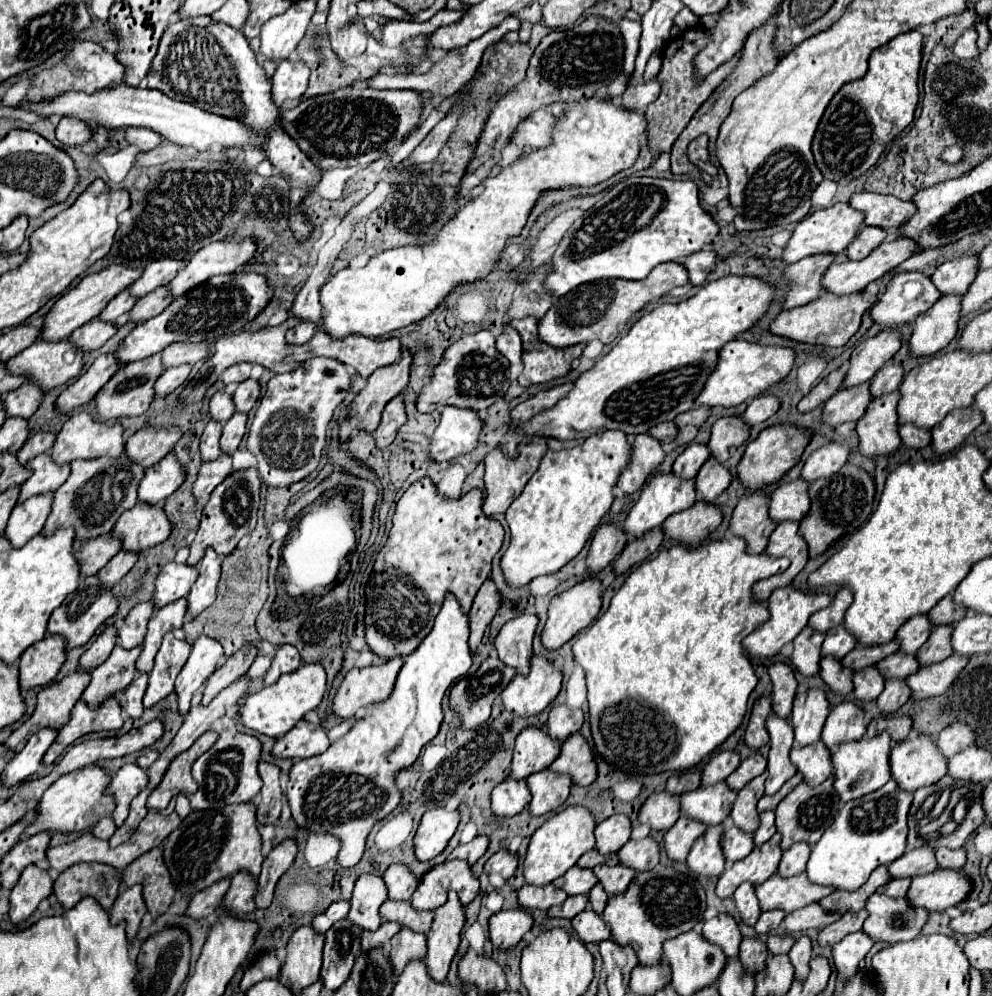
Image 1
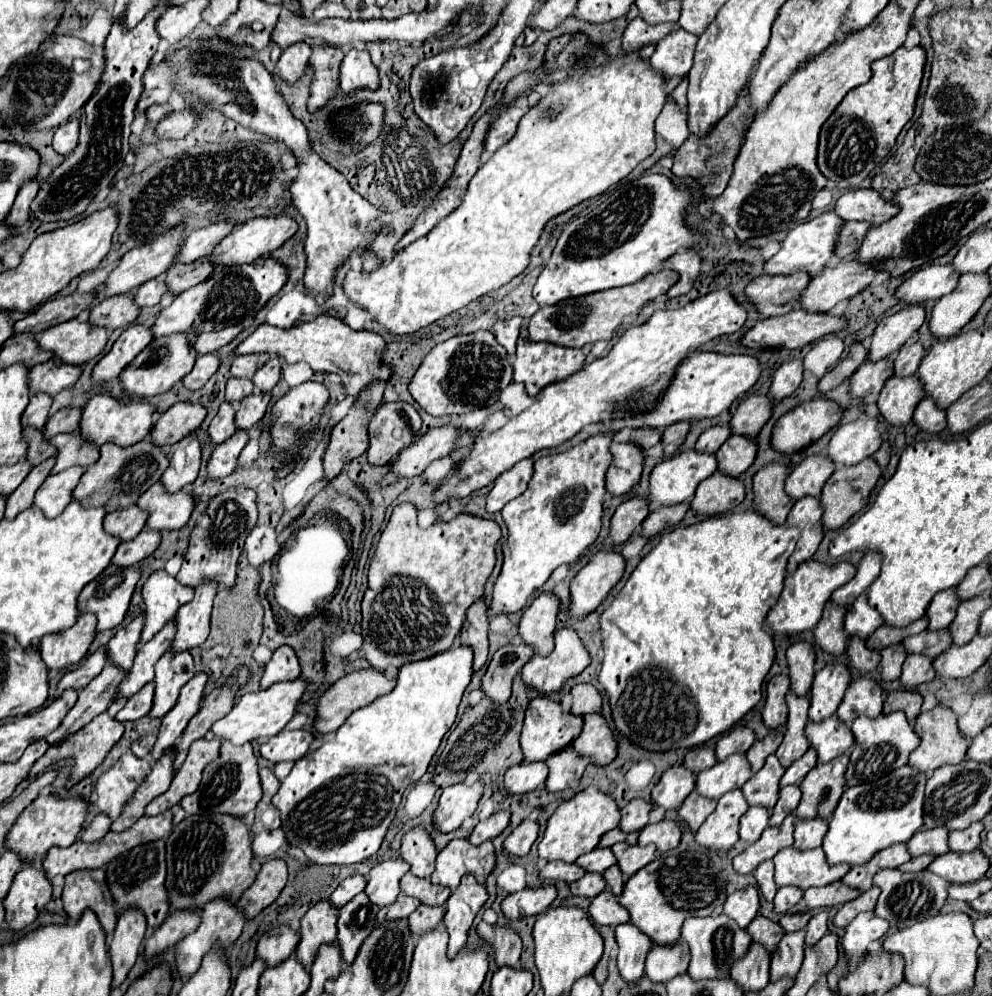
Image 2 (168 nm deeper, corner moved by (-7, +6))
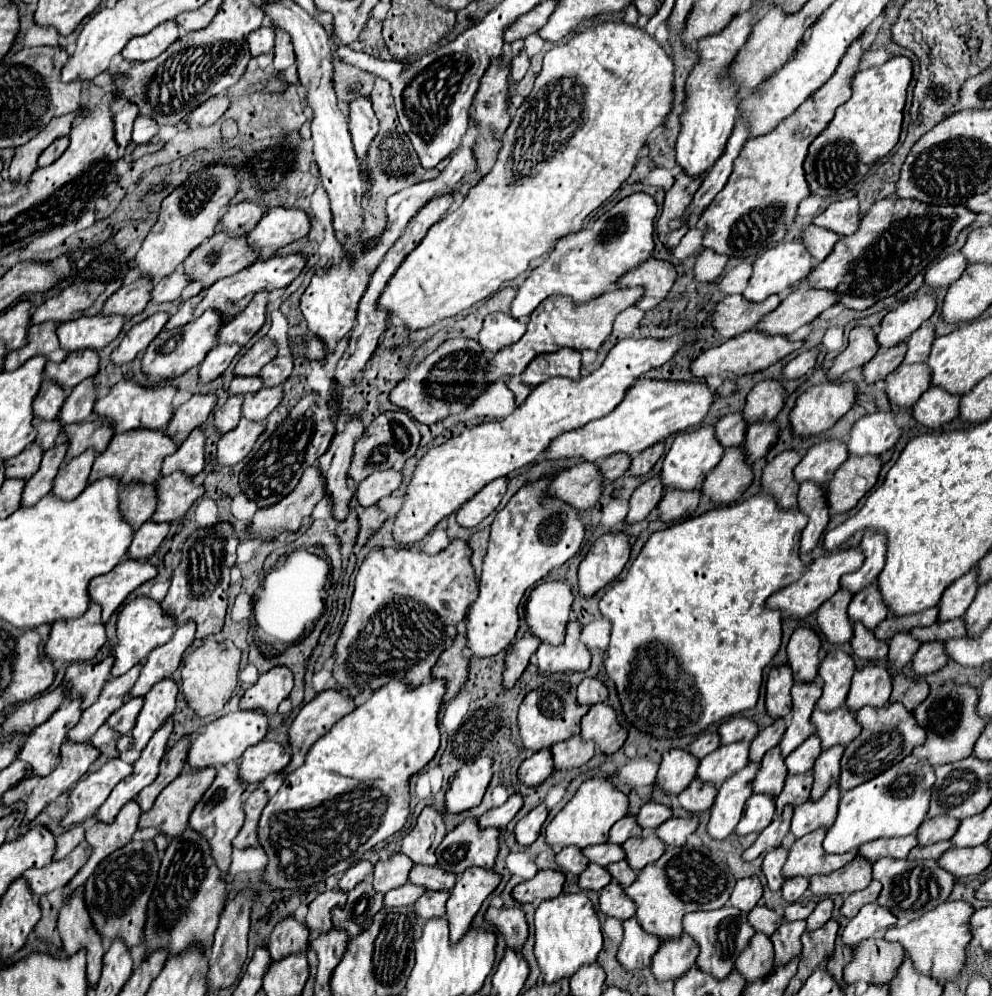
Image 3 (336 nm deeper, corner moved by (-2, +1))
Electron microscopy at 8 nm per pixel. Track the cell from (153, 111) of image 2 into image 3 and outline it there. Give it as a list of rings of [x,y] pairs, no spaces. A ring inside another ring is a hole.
[[[138,117],[136,121],[134,121],[134,133],[132,133],[132,143],[134,145],[142,145],[142,143],[148,143],[154,135],[158,133],[158,127],[156,127],[156,123],[152,121],[152,119],[148,119],[148,117]]]

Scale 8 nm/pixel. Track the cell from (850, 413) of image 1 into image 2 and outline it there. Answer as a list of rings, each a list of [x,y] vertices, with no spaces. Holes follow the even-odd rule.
[[[893,358],[879,362],[865,362],[857,368],[849,382],[849,394],[853,400],[865,400],[871,394],[879,394],[883,384],[893,376]]]

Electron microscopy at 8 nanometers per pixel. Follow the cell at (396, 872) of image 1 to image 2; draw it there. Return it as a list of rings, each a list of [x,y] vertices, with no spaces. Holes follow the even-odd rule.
[[[421,826],[413,828],[411,832],[407,832],[407,834],[403,836],[401,858],[403,858],[405,862],[409,862],[413,876],[429,878],[429,876],[433,874],[437,850],[435,850],[435,846],[433,846],[431,836],[429,836]]]

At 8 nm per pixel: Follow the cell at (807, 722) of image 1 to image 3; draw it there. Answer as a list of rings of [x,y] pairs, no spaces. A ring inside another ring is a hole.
[[[832,651],[826,655],[826,659],[820,663],[818,677],[822,681],[822,697],[818,699],[818,705],[822,711],[834,711],[838,709],[848,695],[850,679],[854,675],[854,659],[844,651]]]

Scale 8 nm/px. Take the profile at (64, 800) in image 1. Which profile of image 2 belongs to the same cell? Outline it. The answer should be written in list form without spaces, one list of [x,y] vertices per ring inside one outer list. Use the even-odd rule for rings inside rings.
[[[55,792],[51,794],[41,794],[39,798],[33,800],[29,808],[21,812],[17,818],[15,826],[11,828],[7,836],[7,846],[15,854],[21,856],[21,860],[31,862],[37,854],[47,854],[51,846],[71,846],[77,838],[77,834],[83,828],[83,822],[87,818],[91,802],[87,802],[83,796],[71,796],[71,798],[61,798]]]

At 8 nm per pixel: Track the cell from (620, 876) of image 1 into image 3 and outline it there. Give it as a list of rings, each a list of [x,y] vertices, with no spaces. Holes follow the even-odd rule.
[[[650,833],[648,837],[630,837],[630,841],[626,841],[622,847],[626,851],[626,861],[634,871],[640,871],[648,863],[658,861],[666,849],[656,833]]]

